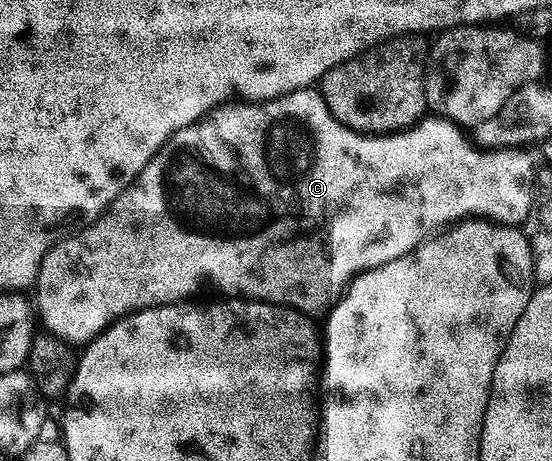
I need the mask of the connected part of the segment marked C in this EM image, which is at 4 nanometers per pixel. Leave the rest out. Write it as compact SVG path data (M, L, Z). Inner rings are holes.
M312 88L291 90L281 98L269 98L263 102L232 100L216 107L194 124L174 132L174 136L170 136L158 148L146 168L142 168L140 175L112 201L112 205L95 222L69 233L48 247L34 283L34 306L38 318L40 316L44 321L43 329L49 334L57 334L63 342L69 344L91 342L110 323L134 310L183 302L189 296L196 296L204 286L204 278L214 289L221 290L221 295L224 296L243 296L249 300L291 306L293 310L301 312L323 311L356 275L406 256L425 238L435 235L449 224L479 217L500 225L521 225L520 222L530 210L534 178L534 160L528 152L524 148L481 150L461 127L449 118L439 116L425 116L416 125L391 134L362 134L342 125L330 112L323 96Z

